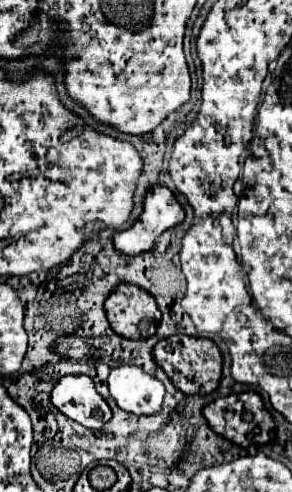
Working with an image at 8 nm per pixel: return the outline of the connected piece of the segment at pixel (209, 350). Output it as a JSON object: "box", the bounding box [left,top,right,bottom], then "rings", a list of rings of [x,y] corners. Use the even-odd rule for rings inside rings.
{"box":[153,335,221,395],"rings":[[[173,335],[167,341],[161,341],[153,349],[155,363],[167,373],[173,385],[185,395],[211,395],[221,379],[221,351],[211,339]]]}

